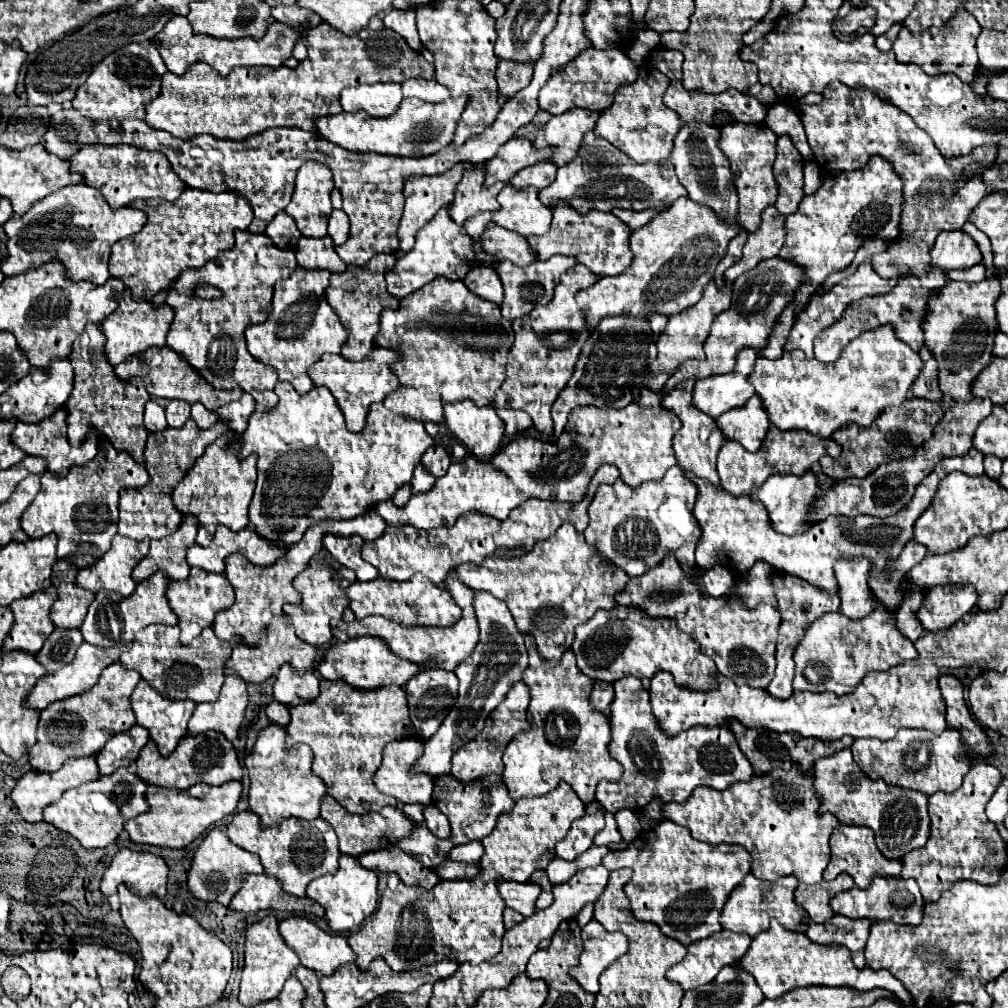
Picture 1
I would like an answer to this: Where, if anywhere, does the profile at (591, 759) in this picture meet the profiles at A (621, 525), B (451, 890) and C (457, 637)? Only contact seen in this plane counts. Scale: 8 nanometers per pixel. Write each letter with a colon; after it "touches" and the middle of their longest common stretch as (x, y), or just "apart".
A: apart
B: touches (554, 788)
C: apart

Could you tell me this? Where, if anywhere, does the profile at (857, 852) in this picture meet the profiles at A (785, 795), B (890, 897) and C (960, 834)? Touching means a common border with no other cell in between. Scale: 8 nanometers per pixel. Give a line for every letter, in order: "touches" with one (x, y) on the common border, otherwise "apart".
A: touches (829, 843)
B: touches (873, 878)
C: touches (901, 867)

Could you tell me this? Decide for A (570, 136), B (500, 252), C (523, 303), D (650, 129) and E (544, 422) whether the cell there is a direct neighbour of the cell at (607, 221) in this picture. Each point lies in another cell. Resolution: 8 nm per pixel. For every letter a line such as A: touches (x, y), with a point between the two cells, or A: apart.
A: apart
B: touches (531, 249)
C: touches (560, 255)
D: apart
E: touches (589, 269)

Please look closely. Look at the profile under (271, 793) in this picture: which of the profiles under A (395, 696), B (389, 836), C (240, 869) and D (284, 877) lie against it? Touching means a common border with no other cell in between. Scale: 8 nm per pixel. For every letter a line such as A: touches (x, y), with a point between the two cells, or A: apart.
A: touches (312, 759)
B: touches (319, 805)
C: apart
D: touches (280, 821)

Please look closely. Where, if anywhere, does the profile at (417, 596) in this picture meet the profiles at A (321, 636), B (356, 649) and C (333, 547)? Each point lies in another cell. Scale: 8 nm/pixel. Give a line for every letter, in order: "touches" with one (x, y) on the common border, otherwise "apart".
A: touches (347, 598)
B: apart
C: touches (367, 580)

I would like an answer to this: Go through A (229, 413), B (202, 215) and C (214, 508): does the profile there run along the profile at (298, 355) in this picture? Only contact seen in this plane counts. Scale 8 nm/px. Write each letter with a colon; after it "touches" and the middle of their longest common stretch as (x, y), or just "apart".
A: apart
B: apart
C: apart

